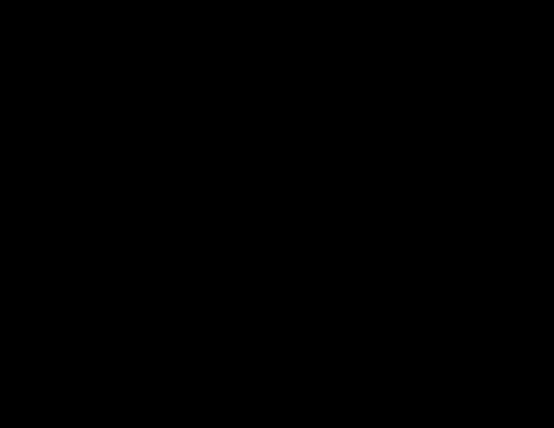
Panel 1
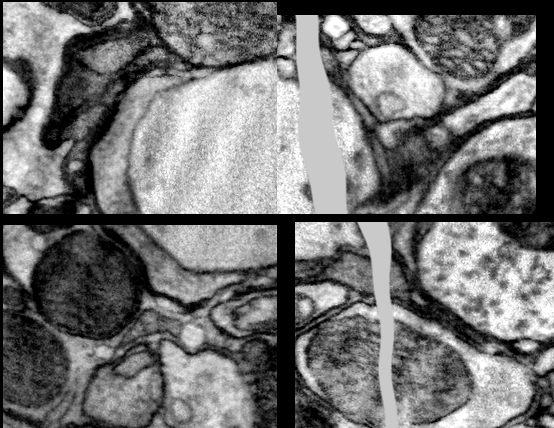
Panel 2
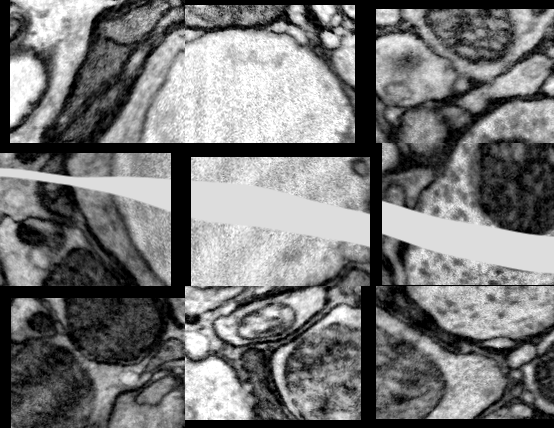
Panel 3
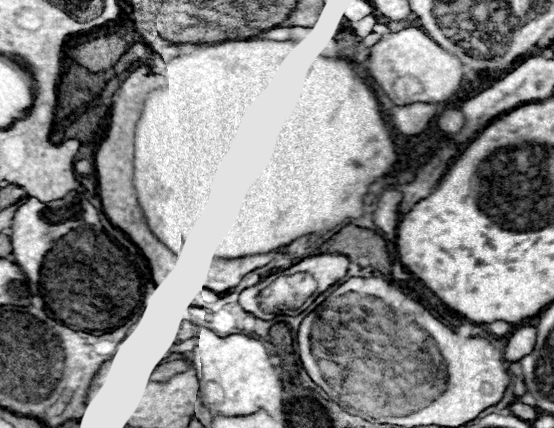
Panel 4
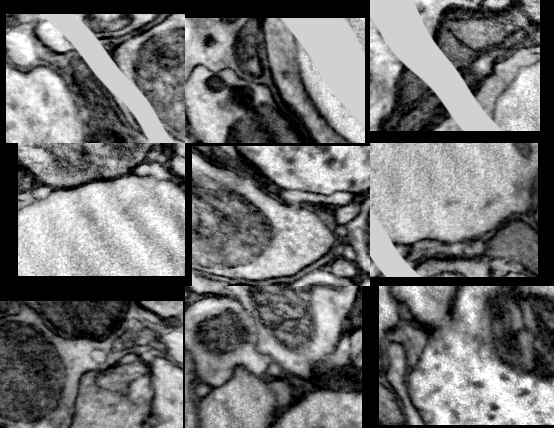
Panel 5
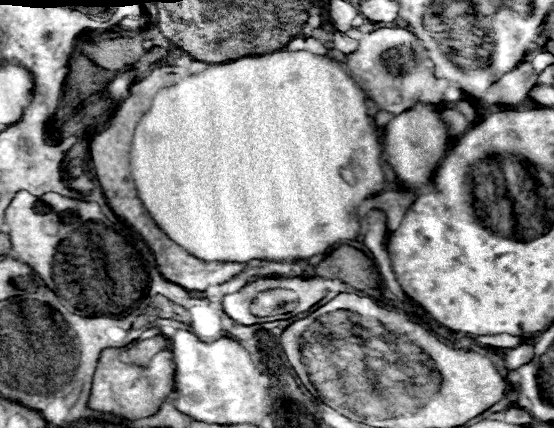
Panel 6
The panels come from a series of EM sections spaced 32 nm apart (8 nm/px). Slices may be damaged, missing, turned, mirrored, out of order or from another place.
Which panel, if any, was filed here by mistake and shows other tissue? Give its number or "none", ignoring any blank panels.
none

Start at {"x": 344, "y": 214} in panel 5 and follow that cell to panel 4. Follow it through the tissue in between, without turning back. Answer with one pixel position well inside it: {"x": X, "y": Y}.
{"x": 523, "y": 342}

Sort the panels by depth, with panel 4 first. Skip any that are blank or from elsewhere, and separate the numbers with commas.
4, 2, 3, 6, 5

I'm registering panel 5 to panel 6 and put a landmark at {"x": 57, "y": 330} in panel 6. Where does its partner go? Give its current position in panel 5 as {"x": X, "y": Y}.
{"x": 41, "y": 354}

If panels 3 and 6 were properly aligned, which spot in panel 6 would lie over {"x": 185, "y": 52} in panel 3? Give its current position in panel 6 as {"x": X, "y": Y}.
{"x": 193, "y": 84}

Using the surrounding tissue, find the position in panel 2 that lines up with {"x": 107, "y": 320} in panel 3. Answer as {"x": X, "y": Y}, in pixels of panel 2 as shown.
{"x": 78, "y": 291}

